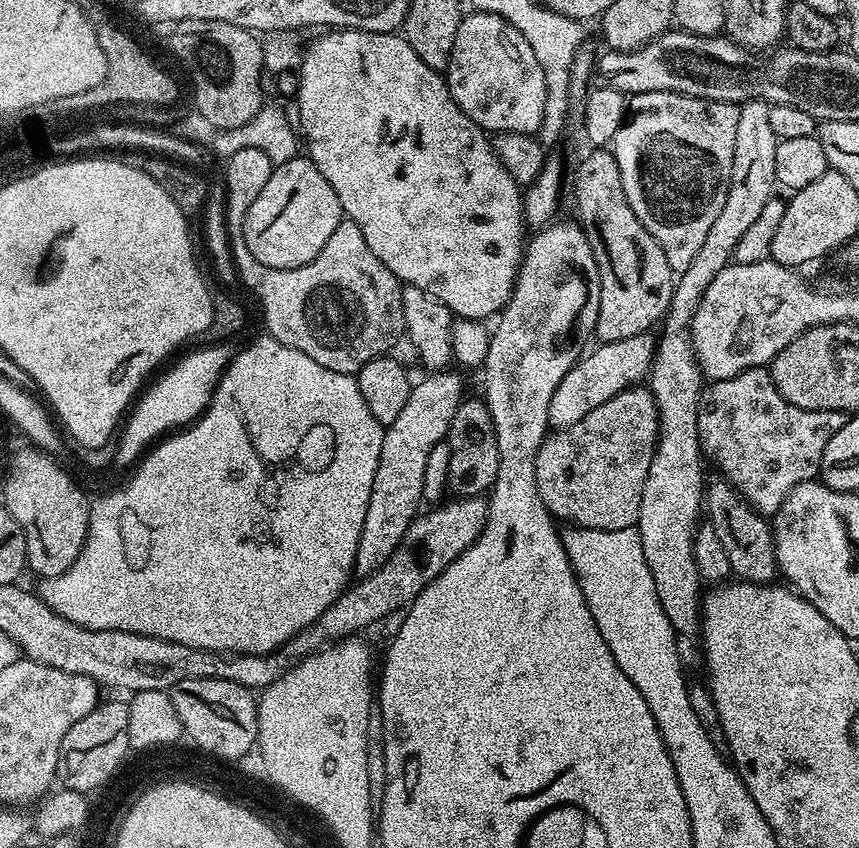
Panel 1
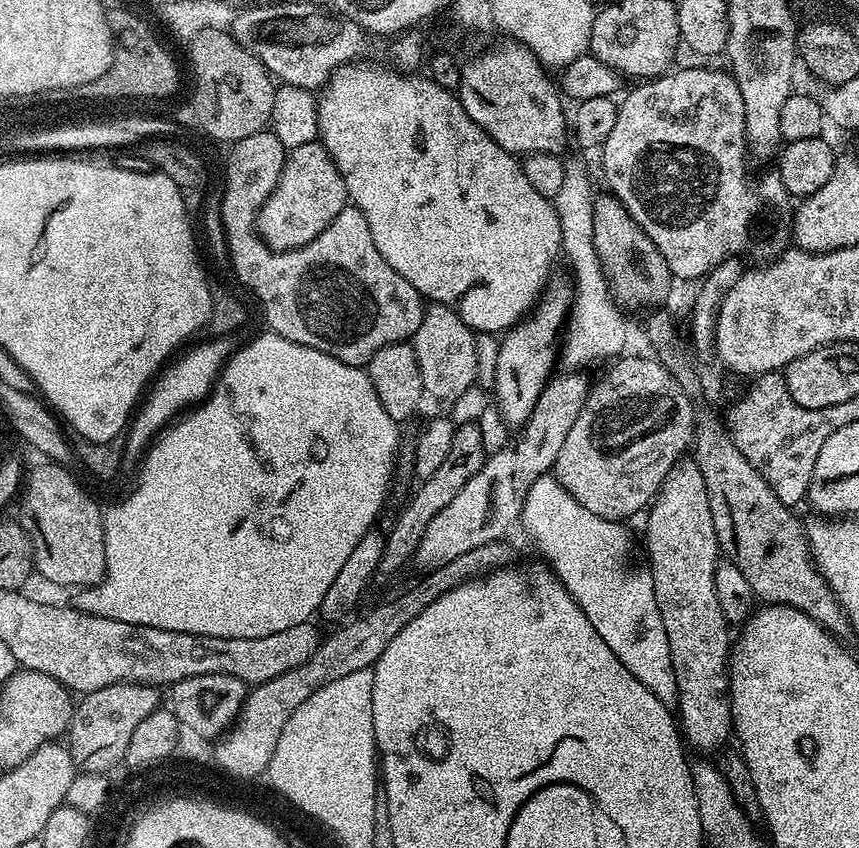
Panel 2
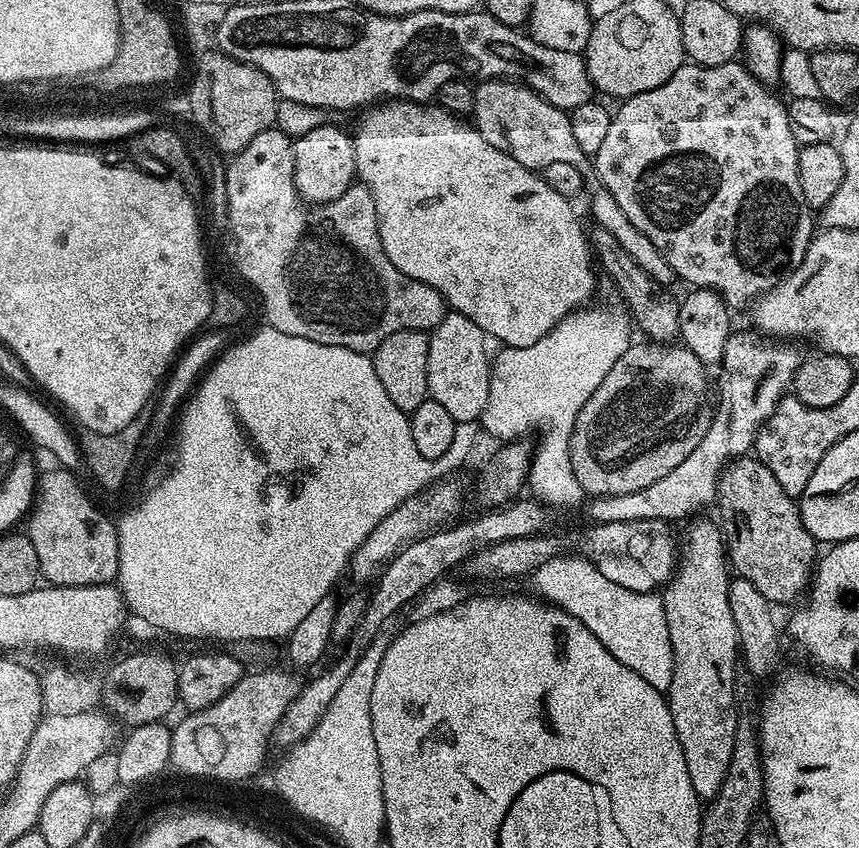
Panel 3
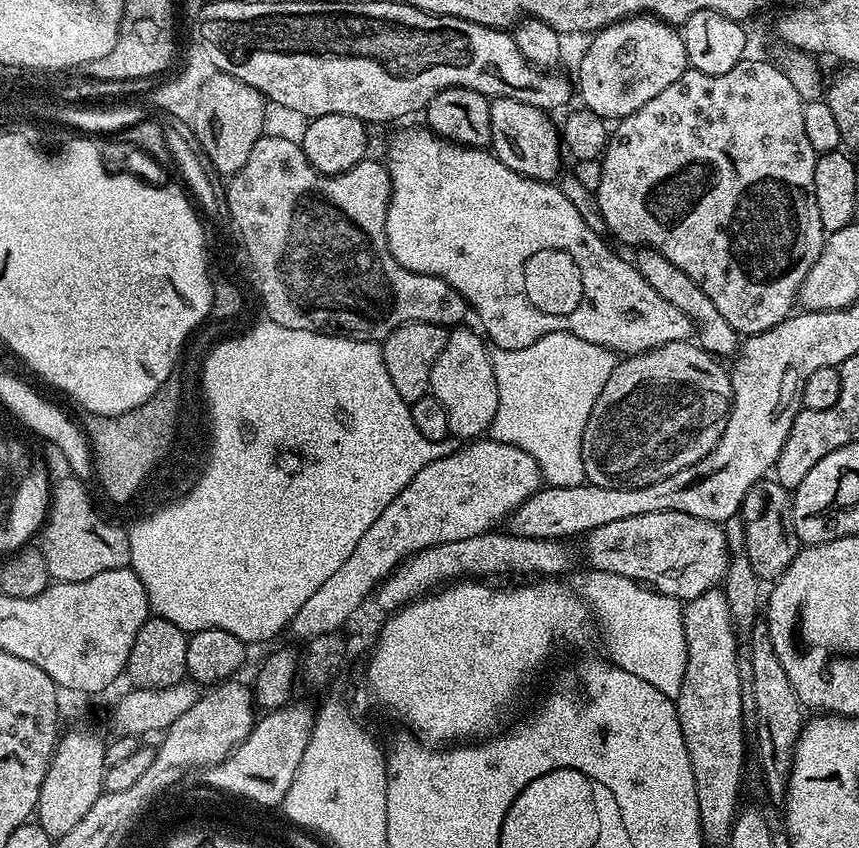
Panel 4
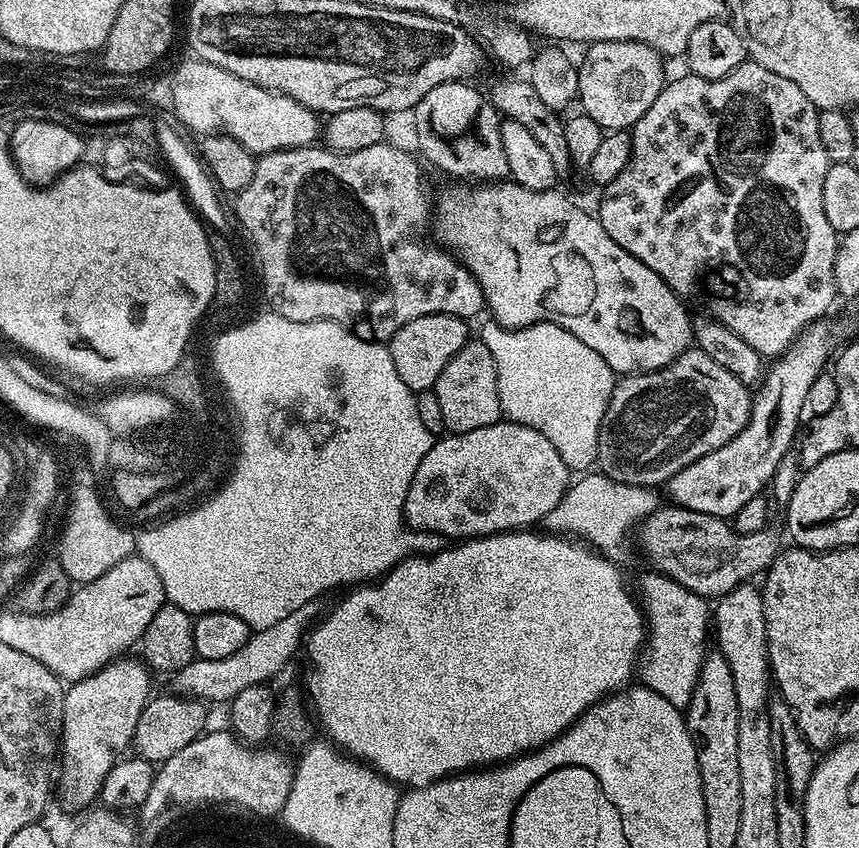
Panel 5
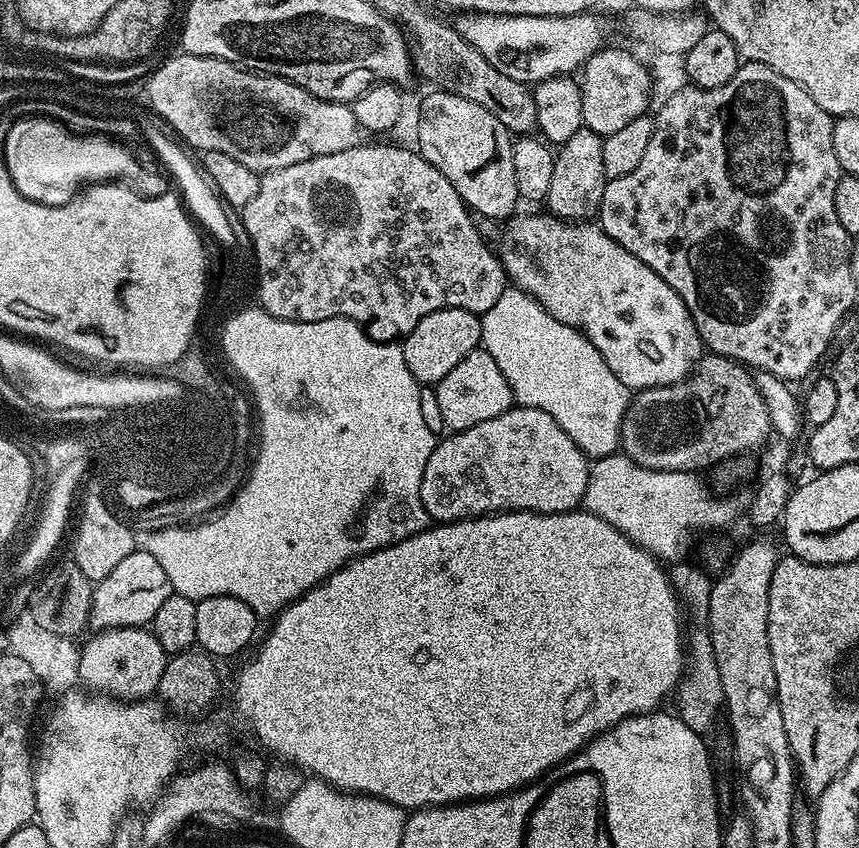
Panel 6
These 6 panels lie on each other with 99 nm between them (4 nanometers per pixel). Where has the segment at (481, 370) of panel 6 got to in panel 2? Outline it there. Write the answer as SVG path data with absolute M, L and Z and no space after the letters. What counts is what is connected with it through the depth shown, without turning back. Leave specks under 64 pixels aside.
M429 303L425 307L422 326L418 326L410 343L418 358L418 370L422 370L422 386L429 397L456 400L471 390L476 380L476 367L480 364L476 340L477 333L458 318L453 305Z

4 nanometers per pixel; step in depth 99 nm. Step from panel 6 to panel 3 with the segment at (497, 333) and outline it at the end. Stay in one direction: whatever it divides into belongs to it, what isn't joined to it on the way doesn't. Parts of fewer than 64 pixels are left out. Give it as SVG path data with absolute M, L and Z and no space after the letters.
M619 303L596 304L585 306L572 312L562 323L553 326L548 333L534 346L525 348L501 347L500 353L495 353L491 361L492 377L490 378L490 394L486 398L484 413L478 421L496 442L512 442L524 438L527 432L541 432L540 445L535 445L532 457L532 467L528 470L527 487L532 487L531 495L539 503L552 508L576 508L585 499L584 487L572 469L570 458L570 438L574 430L574 422L582 410L582 406L602 386L602 378L610 374L610 366L626 354L626 350L634 343L634 324L629 313Z

